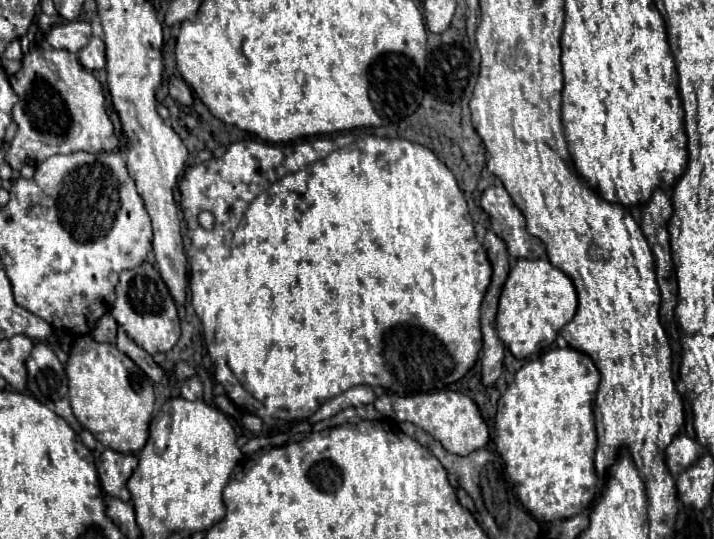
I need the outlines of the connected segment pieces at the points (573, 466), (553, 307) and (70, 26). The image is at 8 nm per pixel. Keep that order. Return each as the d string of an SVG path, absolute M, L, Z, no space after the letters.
M555 348L529 360L517 374L515 382L499 398L499 408L494 418L496 450L505 462L505 470L515 484L521 504L539 522L567 520L581 514L593 498L593 486L597 482L595 472L595 422L593 402L599 388L599 370L593 360L573 348Z
M517 260L505 280L499 296L499 310L495 319L497 336L511 350L517 360L541 354L553 346L561 328L577 312L577 292L571 280L551 266L547 260Z
M84 20L65 21L51 28L47 42L57 50L79 52L91 38L91 24Z

